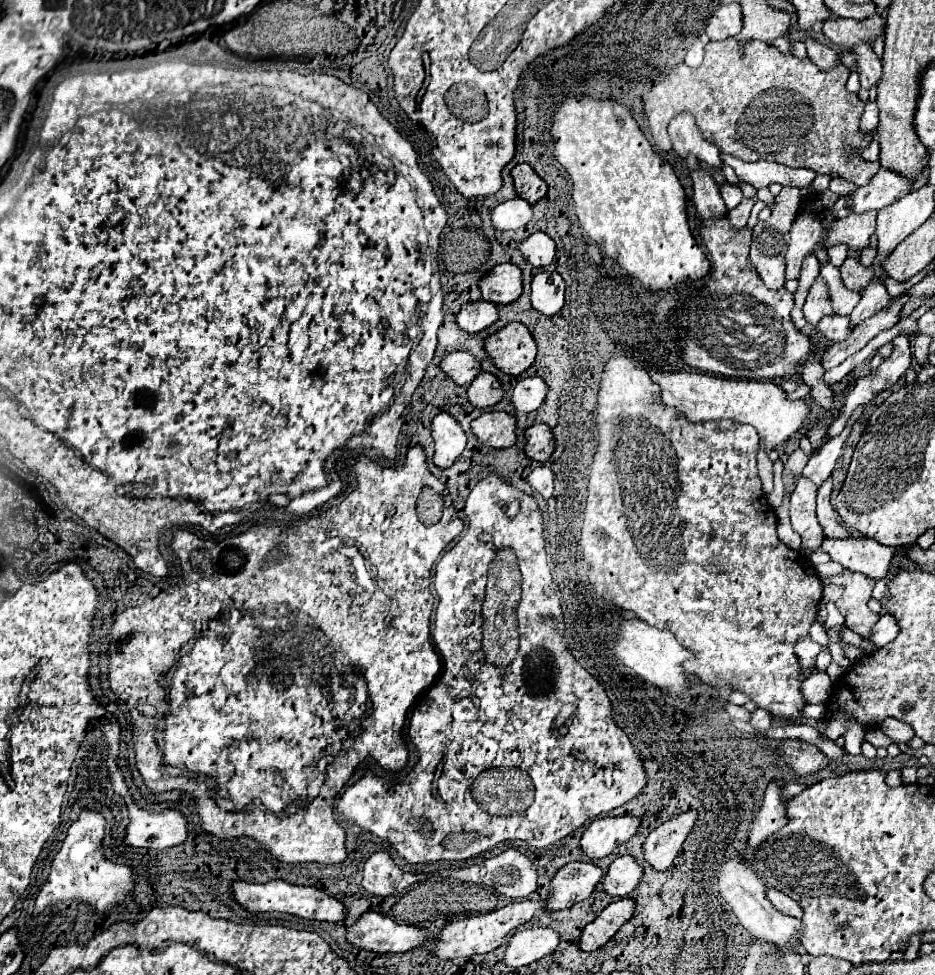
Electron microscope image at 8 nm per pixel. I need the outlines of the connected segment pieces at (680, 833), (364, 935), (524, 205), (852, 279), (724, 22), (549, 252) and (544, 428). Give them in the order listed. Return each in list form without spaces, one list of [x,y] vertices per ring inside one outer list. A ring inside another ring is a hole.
[[[688,810],[660,824],[644,842],[644,856],[656,870],[666,870],[682,850],[684,840],[698,820],[698,810]]]
[[[366,912],[352,928],[348,928],[348,942],[364,950],[384,954],[422,948],[430,944],[430,936],[424,928],[412,924],[398,924],[378,912]]]
[[[516,198],[498,204],[492,210],[492,224],[498,230],[518,230],[532,220],[532,206],[530,202]]]
[[[846,258],[844,264],[840,266],[840,272],[842,272],[842,282],[852,290],[862,290],[874,276],[874,272],[870,268],[864,268],[856,258]]]
[[[722,4],[710,18],[706,34],[712,42],[724,40],[724,36],[738,34],[742,30],[742,8],[740,4]]]
[[[534,232],[520,244],[520,252],[526,256],[526,260],[532,266],[542,268],[542,266],[552,264],[554,256],[556,256],[556,244],[548,234]]]
[[[534,424],[526,430],[526,454],[538,462],[548,462],[554,454],[554,434],[548,424]]]

